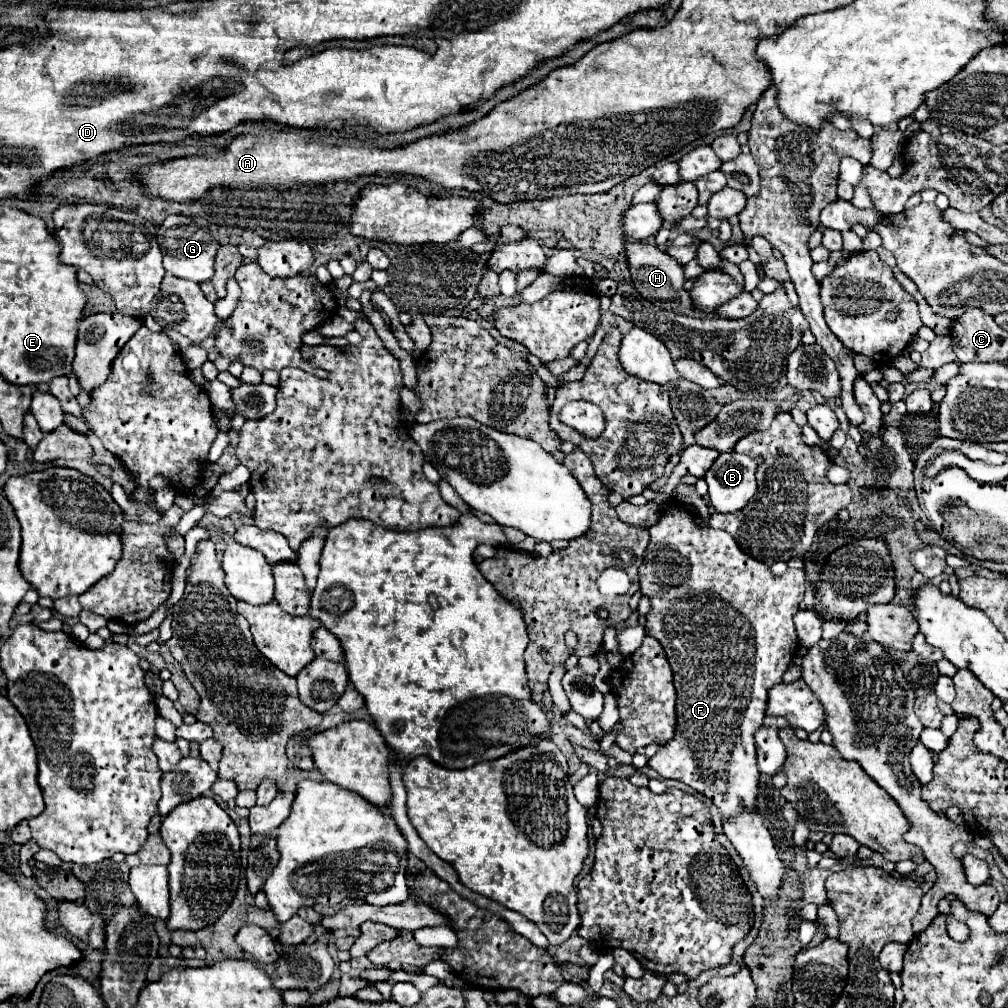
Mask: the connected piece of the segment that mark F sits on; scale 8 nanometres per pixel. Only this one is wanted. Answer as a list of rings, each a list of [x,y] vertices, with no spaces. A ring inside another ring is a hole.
[[[678,502],[648,530],[652,538],[640,566],[640,590],[652,604],[646,616],[646,634],[662,644],[674,672],[676,688],[674,738],[648,760],[648,766],[654,768],[660,778],[680,780],[708,796],[722,816],[754,810],[760,772],[756,768],[752,732],[760,728],[766,716],[768,690],[782,680],[798,648],[792,618],[798,612],[798,604],[804,600],[804,570],[788,568],[782,576],[774,576],[766,564],[746,556],[728,532],[710,526],[702,528],[698,518]]]

